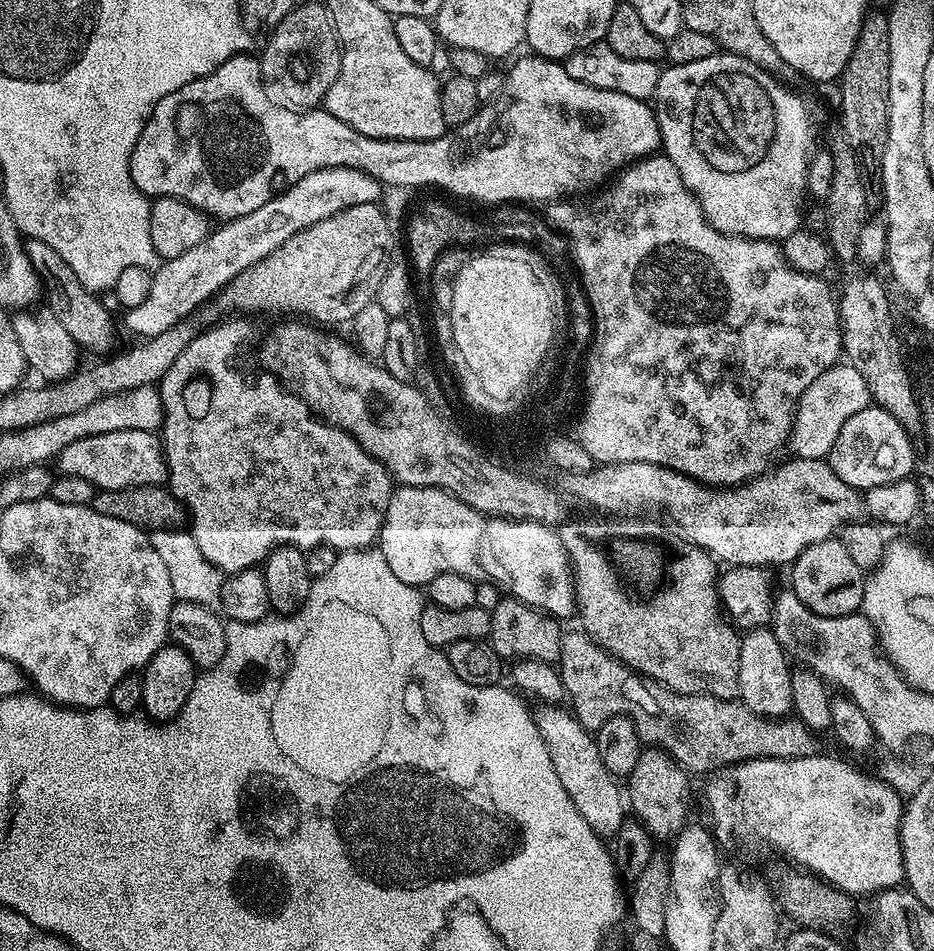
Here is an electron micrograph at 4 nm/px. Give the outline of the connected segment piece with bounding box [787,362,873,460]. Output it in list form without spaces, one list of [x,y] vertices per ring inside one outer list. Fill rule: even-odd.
[[[838,362],[830,370],[818,377],[802,394],[796,406],[796,416],[792,419],[792,434],[788,437],[787,447],[792,448],[791,455],[796,458],[814,458],[823,460],[830,454],[834,446],[834,438],[838,438],[838,430],[858,410],[869,407],[873,403],[870,390],[866,386],[866,378],[847,362]]]

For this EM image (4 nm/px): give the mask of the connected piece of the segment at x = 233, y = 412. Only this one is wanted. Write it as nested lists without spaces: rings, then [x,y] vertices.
[[[224,320],[213,328],[205,327],[174,358],[174,366],[166,370],[158,385],[162,406],[164,407],[164,426],[162,429],[162,447],[164,461],[168,463],[167,487],[186,509],[187,519],[192,519],[190,533],[201,550],[206,562],[210,562],[223,574],[241,572],[261,565],[281,546],[309,550],[308,548],[336,548],[337,553],[362,552],[371,549],[379,541],[382,522],[386,514],[386,506],[394,491],[391,474],[384,469],[380,460],[375,460],[348,432],[333,428],[321,420],[315,412],[306,407],[293,392],[289,392],[271,372],[261,371],[261,376],[247,376],[240,368],[235,368],[240,351],[252,340],[252,328],[244,320]]]

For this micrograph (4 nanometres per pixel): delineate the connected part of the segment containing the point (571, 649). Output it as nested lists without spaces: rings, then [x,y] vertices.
[[[583,630],[565,635],[558,667],[567,703],[572,703],[570,711],[583,728],[595,730],[610,718],[629,716],[645,745],[672,756],[689,774],[711,774],[744,760],[793,760],[817,751],[817,737],[802,721],[767,720],[754,714],[739,699],[719,700],[671,692],[627,668]]]

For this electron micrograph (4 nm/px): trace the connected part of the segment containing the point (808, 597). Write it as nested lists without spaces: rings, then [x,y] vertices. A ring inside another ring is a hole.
[[[838,538],[814,542],[796,561],[790,565],[792,584],[790,591],[814,614],[830,618],[854,616],[861,611],[864,603],[864,581],[866,573],[850,558],[850,550],[842,546]]]

